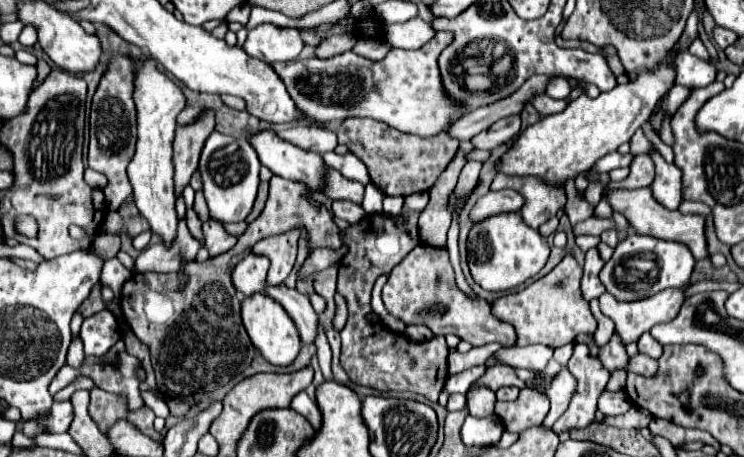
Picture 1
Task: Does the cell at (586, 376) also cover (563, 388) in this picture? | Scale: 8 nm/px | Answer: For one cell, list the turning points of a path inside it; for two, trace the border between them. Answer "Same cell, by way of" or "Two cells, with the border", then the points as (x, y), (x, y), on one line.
Two cells, with the border (552, 429), (555, 422), (570, 406), (571, 398), (576, 388), (576, 378), (569, 372), (567, 367)

